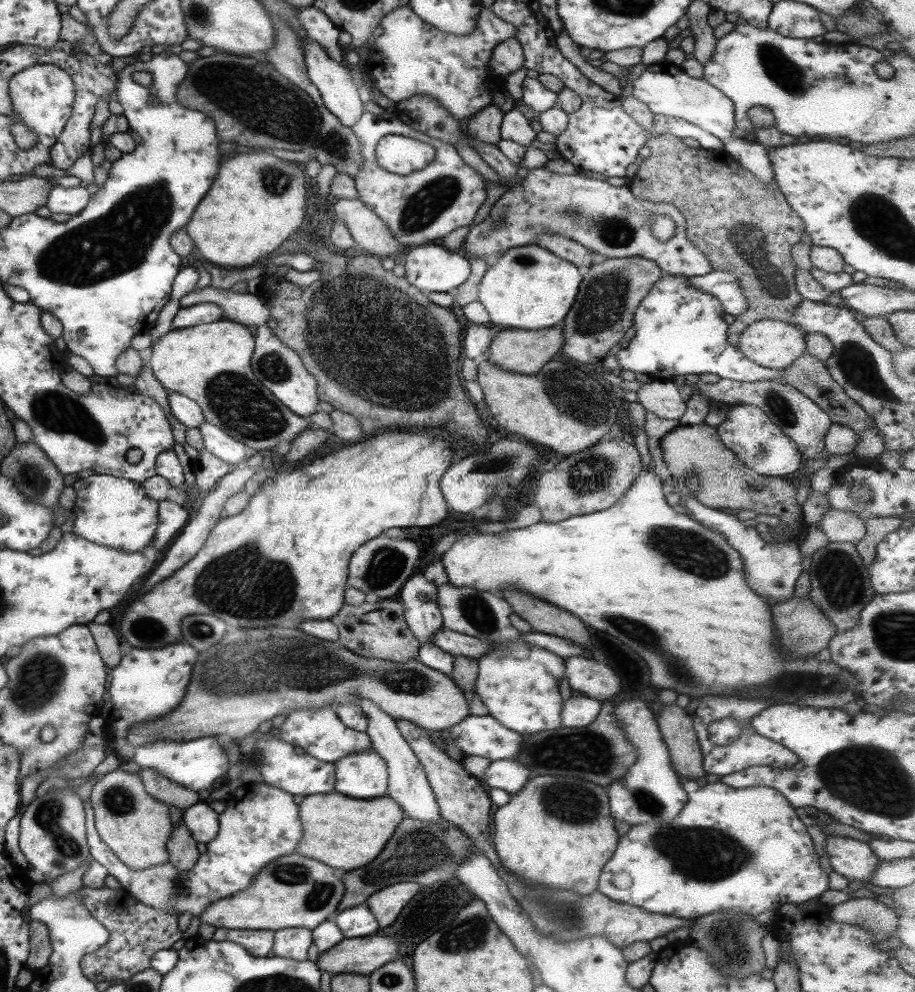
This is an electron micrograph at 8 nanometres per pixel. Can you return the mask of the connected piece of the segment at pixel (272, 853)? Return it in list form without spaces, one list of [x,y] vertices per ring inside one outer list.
[[[263,782],[258,785],[243,784],[225,798],[225,806],[224,811],[218,815],[217,835],[205,845],[205,854],[197,857],[191,870],[179,872],[169,862],[161,866],[133,870],[127,868],[99,839],[94,828],[94,815],[89,799],[85,799],[84,826],[89,857],[101,864],[108,875],[120,885],[120,889],[125,890],[135,900],[153,909],[173,909],[177,916],[185,912],[199,916],[214,900],[246,890],[255,874],[277,856],[289,854],[302,835],[297,814],[299,806],[293,802],[292,794],[280,788]]]

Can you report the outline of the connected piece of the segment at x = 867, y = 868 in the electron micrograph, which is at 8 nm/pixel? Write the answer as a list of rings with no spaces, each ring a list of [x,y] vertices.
[[[826,838],[825,853],[832,871],[848,882],[861,881],[868,885],[872,872],[879,863],[867,843],[849,838]]]

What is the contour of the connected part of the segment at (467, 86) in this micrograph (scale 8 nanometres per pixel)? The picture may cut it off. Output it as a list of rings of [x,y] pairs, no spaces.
[[[397,7],[379,21],[383,30],[372,38],[363,51],[361,68],[373,80],[373,86],[397,103],[409,96],[429,96],[435,98],[441,108],[455,118],[455,122],[465,124],[471,114],[481,108],[493,105],[487,82],[493,74],[489,71],[491,50],[503,40],[515,36],[515,27],[493,14],[491,9],[481,8],[475,27],[467,35],[453,35],[443,32],[419,19],[411,7]]]

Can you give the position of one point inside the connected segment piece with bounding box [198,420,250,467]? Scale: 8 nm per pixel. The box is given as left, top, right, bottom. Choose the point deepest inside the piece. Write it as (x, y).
(219, 444)

